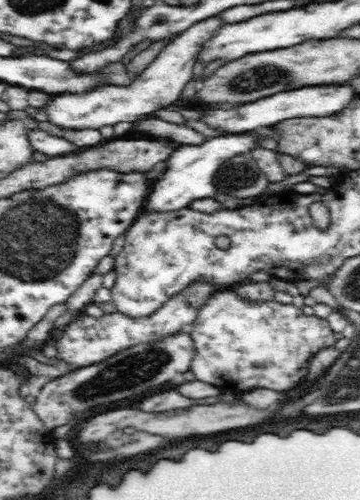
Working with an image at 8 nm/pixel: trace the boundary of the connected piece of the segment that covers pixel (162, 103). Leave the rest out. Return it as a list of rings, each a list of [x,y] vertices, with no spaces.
[[[211,17],[184,30],[170,43],[165,45],[140,74],[132,79],[131,84],[125,86],[104,84],[87,88],[89,92],[79,94],[59,94],[47,106],[47,116],[53,125],[61,129],[82,130],[100,129],[102,126],[113,126],[117,122],[133,123],[139,116],[150,114],[159,108],[171,106],[180,100],[185,85],[191,80],[195,56],[199,46],[211,38],[223,20]]]

